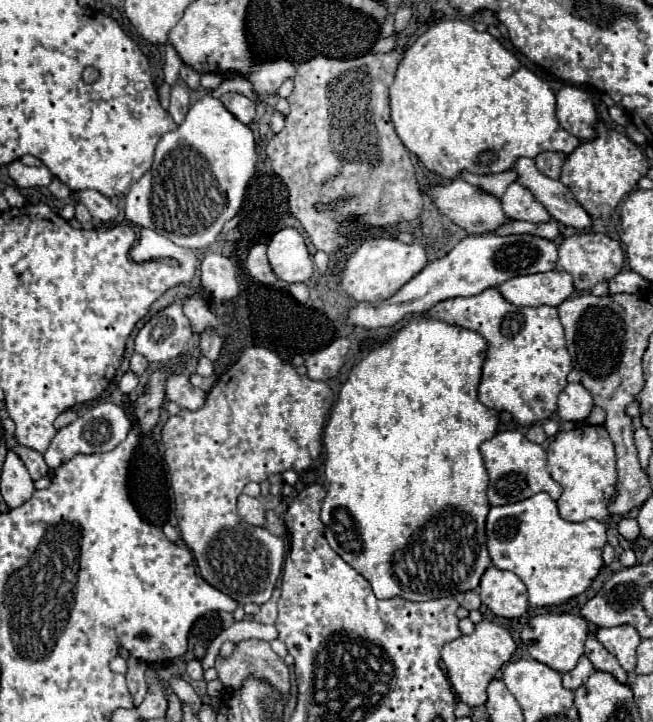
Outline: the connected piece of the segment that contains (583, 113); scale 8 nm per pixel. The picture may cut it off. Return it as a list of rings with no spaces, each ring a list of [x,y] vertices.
[[[565,84],[557,92],[557,118],[561,126],[581,140],[591,140],[597,136],[597,112],[591,96],[579,88]]]

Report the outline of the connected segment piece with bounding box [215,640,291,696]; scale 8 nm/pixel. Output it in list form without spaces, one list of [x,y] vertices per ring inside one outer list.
[[[243,640],[235,644],[233,656],[219,656],[215,668],[227,692],[237,690],[247,676],[271,682],[283,696],[287,696],[291,688],[287,664],[271,650],[269,642],[263,640]]]

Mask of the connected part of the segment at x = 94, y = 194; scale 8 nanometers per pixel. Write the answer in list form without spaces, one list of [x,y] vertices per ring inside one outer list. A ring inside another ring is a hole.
[[[77,190],[73,194],[77,194],[77,200],[81,204],[85,204],[87,210],[91,212],[91,216],[101,222],[111,222],[119,214],[117,206],[97,190]]]

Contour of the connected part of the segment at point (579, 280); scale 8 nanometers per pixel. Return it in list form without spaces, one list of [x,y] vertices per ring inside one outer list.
[[[581,232],[563,238],[559,244],[559,260],[555,264],[555,270],[569,272],[573,276],[575,290],[591,290],[599,282],[609,282],[617,272],[621,272],[623,264],[625,254],[617,240],[599,232]]]

